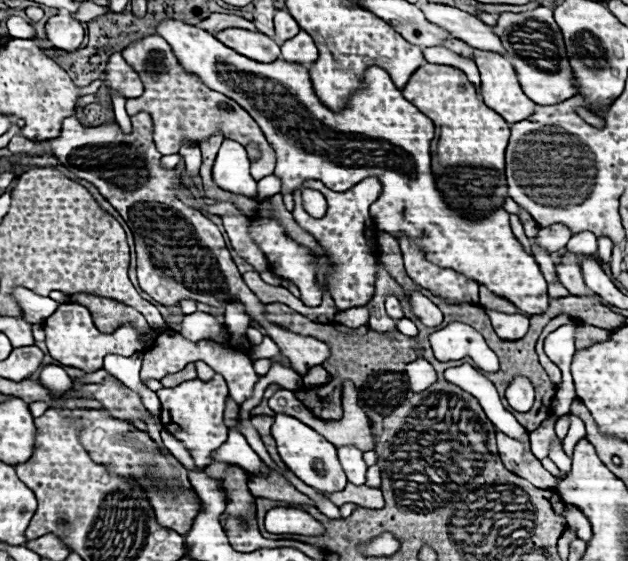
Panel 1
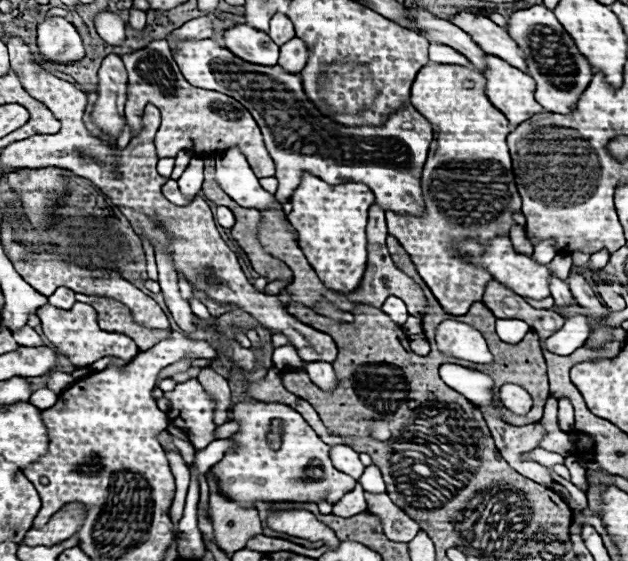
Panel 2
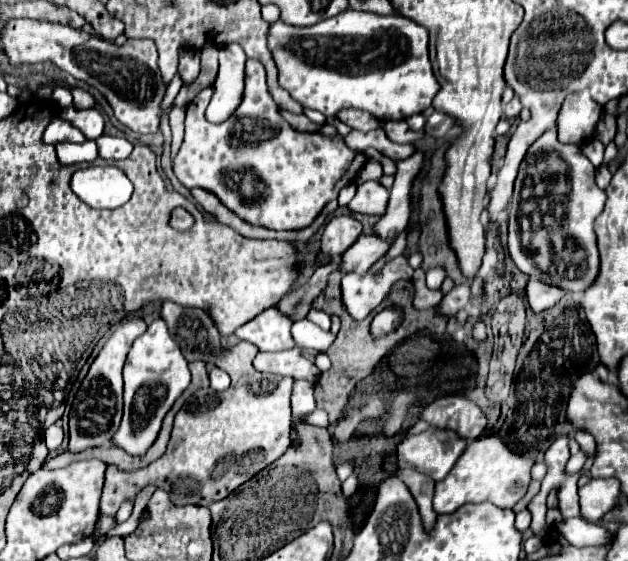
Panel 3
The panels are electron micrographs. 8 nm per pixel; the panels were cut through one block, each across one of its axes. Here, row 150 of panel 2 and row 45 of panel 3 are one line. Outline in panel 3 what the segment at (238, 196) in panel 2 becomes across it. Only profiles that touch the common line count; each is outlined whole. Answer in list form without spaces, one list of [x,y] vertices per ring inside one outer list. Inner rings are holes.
[[[238,44],[218,48],[220,72],[214,82],[214,96],[206,108],[206,118],[212,124],[228,120],[242,102],[244,92],[244,64],[246,54]]]

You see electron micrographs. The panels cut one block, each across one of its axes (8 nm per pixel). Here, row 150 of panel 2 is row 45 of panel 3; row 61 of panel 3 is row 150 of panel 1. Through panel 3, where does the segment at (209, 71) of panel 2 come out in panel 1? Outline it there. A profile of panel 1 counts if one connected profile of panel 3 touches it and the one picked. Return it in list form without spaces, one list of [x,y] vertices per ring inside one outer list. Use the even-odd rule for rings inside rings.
[[[176,20],[160,22],[158,34],[172,46],[174,56],[186,72],[198,76],[210,90],[236,100],[258,122],[278,158],[274,176],[282,180],[282,196],[298,190],[306,180],[322,180],[328,186],[328,148],[338,140],[348,142],[354,146],[358,158],[352,164],[342,162],[342,158],[330,164],[332,188],[342,192],[364,178],[378,178],[382,194],[370,206],[370,216],[380,230],[392,236],[404,232],[422,246],[430,262],[488,286],[494,294],[510,300],[528,314],[546,312],[546,280],[534,256],[514,238],[508,222],[510,214],[500,208],[490,216],[466,220],[462,214],[450,210],[436,190],[430,170],[434,124],[402,98],[402,92],[382,68],[368,68],[364,72],[364,88],[352,96],[344,112],[336,114],[316,98],[308,66],[280,58],[268,64],[254,62],[230,50],[206,30]]]

